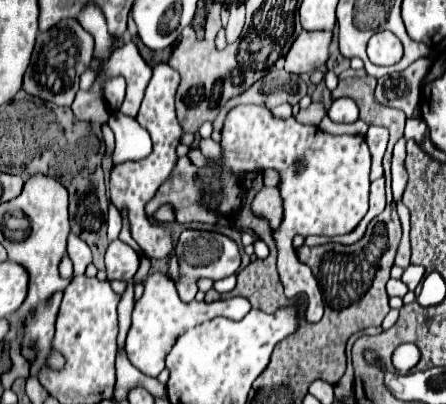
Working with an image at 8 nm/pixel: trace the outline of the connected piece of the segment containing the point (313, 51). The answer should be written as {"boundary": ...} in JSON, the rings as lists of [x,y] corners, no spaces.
{"boundary":[[[301,32],[285,54],[285,70],[303,74],[325,66],[329,58],[331,32]]]}

